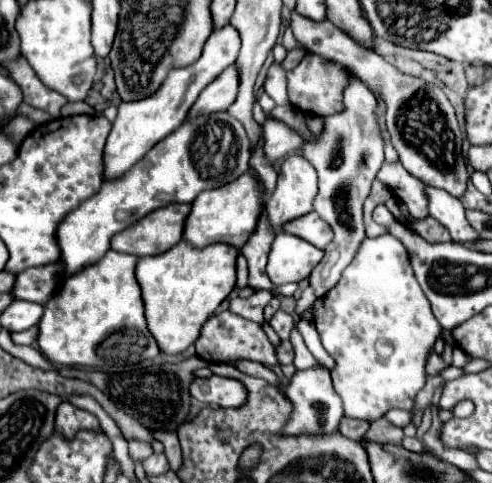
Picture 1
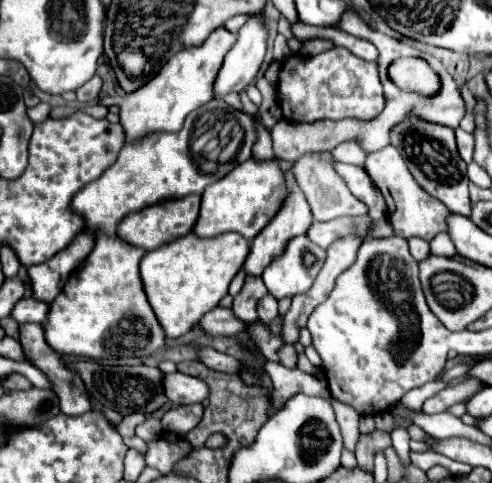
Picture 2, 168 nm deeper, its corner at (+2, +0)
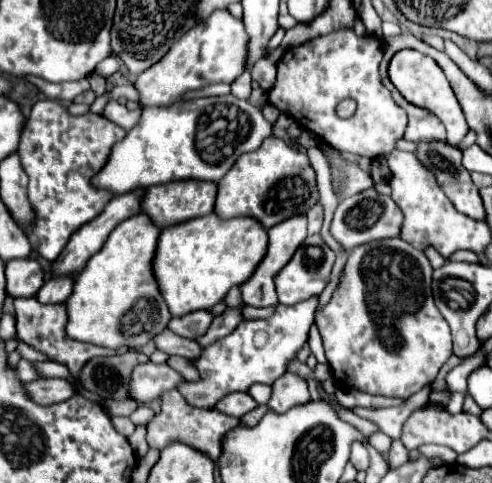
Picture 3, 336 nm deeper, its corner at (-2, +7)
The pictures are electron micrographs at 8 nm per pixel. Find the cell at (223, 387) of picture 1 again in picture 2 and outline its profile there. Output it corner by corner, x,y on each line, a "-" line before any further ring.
181,372
165,374
165,394
175,404
201,404
209,400
209,390
203,380
197,380
195,376
187,376

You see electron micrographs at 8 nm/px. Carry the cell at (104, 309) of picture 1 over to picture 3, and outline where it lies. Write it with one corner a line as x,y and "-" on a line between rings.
143,213
125,219
111,231
103,249
95,253
77,275
73,293
65,303
69,313
65,331
69,337
109,349
123,345
137,349
167,327
171,313
153,275
159,233

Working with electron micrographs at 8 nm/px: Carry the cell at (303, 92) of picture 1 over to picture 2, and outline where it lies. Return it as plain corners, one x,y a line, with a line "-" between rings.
331,48
327,52
321,52
317,56
289,56
281,64
279,72
279,106
283,110
285,120
295,120
295,122
315,122
315,120
341,120
347,116
353,118
375,118
383,108
385,108
385,98
383,98
383,88
379,82
377,74
377,64
365,62
351,54
347,48

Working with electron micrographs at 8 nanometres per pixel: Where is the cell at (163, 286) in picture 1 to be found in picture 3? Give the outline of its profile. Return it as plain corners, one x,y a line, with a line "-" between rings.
209,213
207,217
199,217
199,221
163,229
153,269
171,315
181,317
217,305
231,287
251,277
267,253
267,243
267,229
253,217
221,219
217,213

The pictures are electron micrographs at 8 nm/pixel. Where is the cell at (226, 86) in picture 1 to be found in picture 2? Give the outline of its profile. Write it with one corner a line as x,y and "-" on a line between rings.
255,18
249,20
241,30
235,46
227,52
219,76
213,84
215,98
241,92
257,76
265,56
265,22

